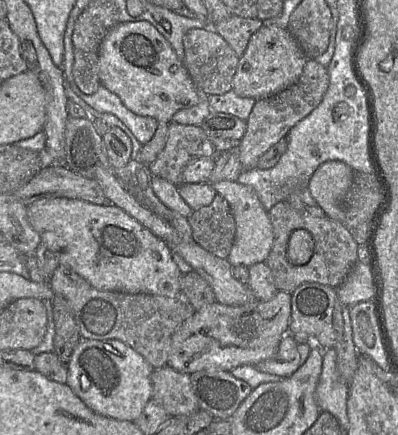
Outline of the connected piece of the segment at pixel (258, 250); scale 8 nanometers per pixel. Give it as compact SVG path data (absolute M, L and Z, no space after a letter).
M228 180L216 182L212 185L216 193L228 202L235 218L235 240L227 257L231 266L246 266L249 268L256 263L265 262L273 246L274 232L269 212L262 205L254 188L238 181Z

